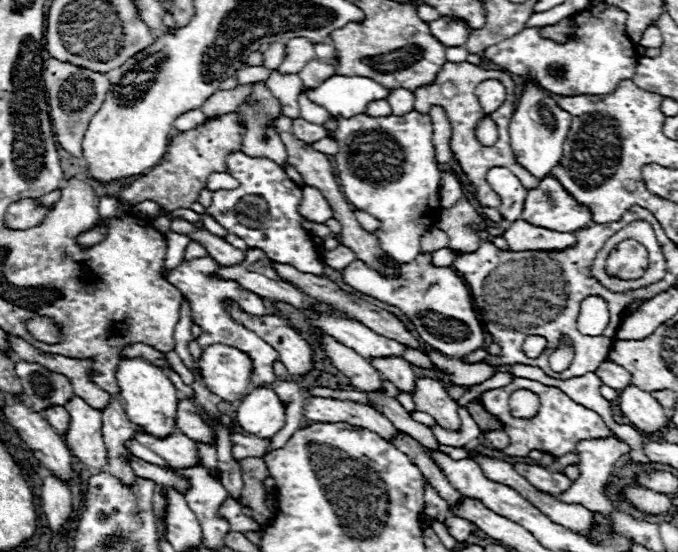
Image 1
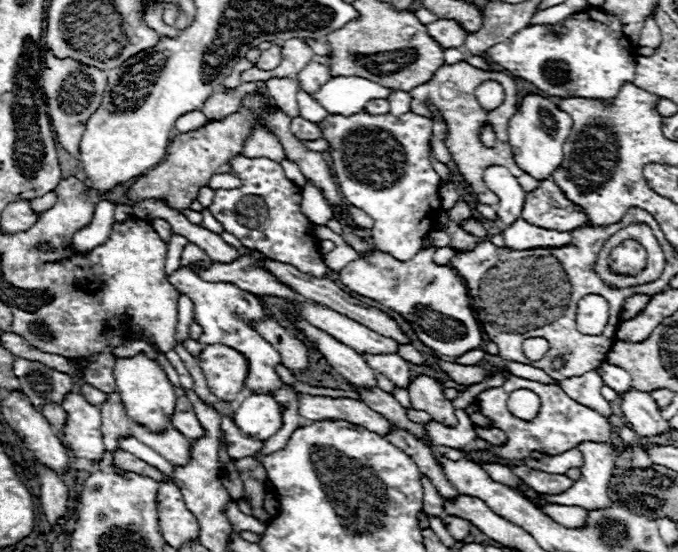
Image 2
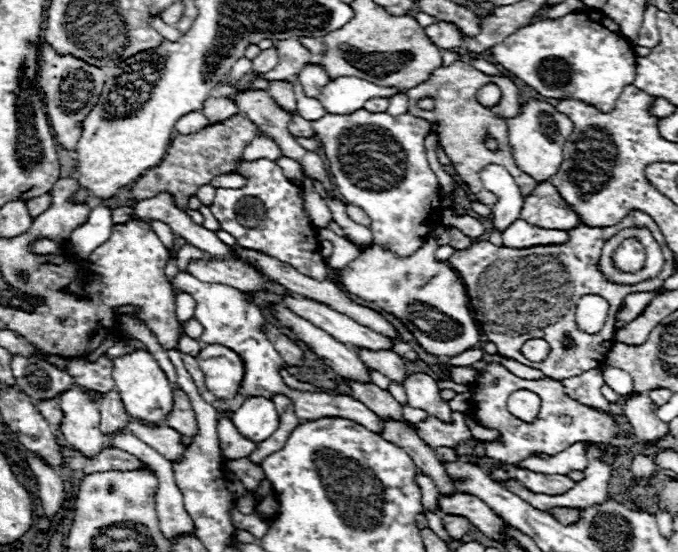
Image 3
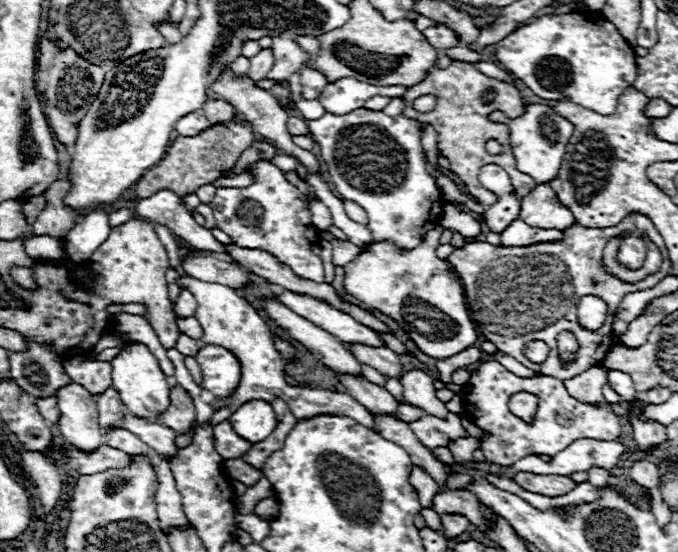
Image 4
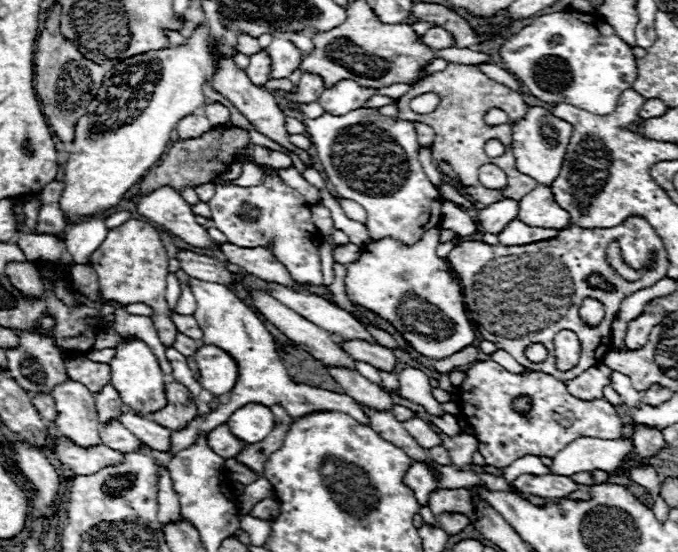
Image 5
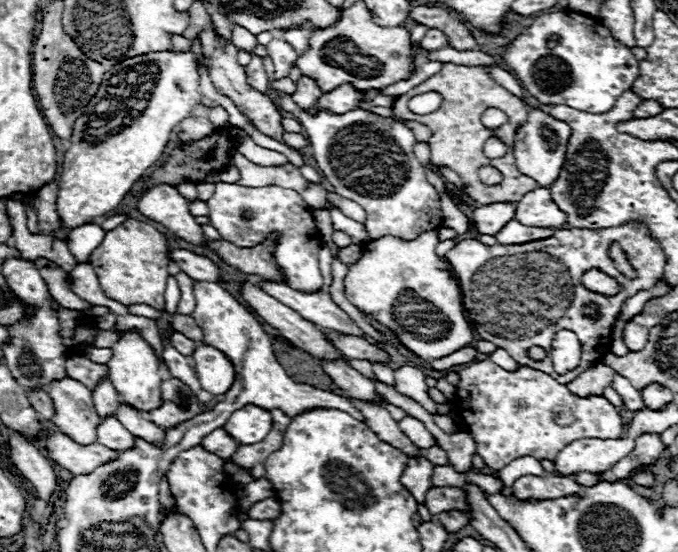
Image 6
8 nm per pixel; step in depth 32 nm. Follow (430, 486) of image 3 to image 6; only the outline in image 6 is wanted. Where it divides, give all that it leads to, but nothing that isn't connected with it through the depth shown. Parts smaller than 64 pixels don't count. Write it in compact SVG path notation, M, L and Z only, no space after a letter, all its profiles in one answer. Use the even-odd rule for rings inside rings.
M410 458L410 464L408 464L408 468L404 470L404 474L400 478L400 482L412 492L412 496L420 504L424 504L426 492L432 486L430 472L432 472L432 466L422 466L422 458Z

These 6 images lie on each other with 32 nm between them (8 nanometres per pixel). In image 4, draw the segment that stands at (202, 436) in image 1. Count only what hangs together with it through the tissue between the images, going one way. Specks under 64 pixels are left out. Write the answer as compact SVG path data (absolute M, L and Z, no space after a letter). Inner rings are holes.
M172 386L170 388L170 408L158 418L158 422L162 422L164 426L176 430L176 432L190 432L192 424L194 424L194 404L188 396L188 392L180 386Z

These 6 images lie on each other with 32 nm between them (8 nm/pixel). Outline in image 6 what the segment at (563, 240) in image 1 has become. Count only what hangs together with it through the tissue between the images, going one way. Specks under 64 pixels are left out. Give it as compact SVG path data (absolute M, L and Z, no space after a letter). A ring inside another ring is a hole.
M510 220L498 234L498 242L508 246L508 244L526 244L534 240L544 240L554 234L554 228L538 228L538 226L524 226L518 220Z

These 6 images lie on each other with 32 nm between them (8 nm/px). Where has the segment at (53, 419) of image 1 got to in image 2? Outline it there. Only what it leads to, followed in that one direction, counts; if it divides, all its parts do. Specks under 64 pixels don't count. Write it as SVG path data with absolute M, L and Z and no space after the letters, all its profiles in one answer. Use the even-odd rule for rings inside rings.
M46 404L46 406L40 408L40 412L42 412L42 416L46 416L46 420L48 420L52 426L56 426L58 432L64 430L64 426L66 426L66 416L68 416L68 414L64 412L64 408L62 408L60 404Z

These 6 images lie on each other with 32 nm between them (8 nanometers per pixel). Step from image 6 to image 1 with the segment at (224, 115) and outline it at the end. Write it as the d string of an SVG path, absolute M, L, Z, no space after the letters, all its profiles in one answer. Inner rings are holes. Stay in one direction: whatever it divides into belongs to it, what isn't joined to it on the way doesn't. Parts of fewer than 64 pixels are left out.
M238 86L234 90L220 90L220 92L212 94L210 100L206 100L206 104L202 104L200 110L208 118L222 116L222 114L228 114L228 112L234 112L248 94L250 94L250 86Z

